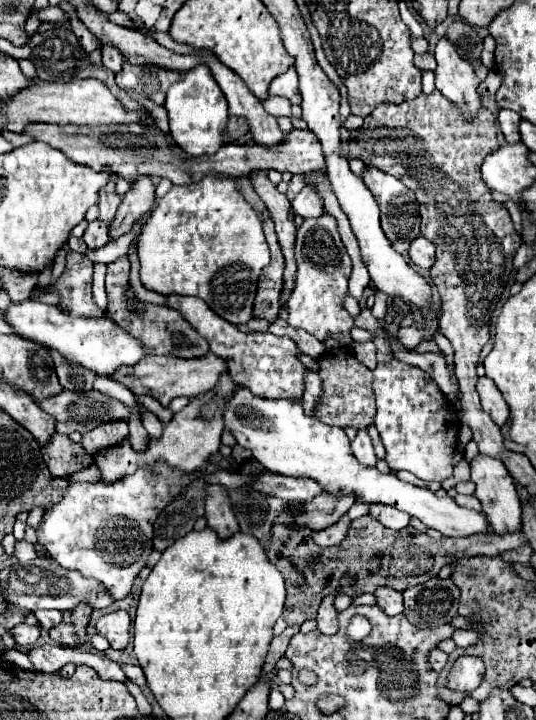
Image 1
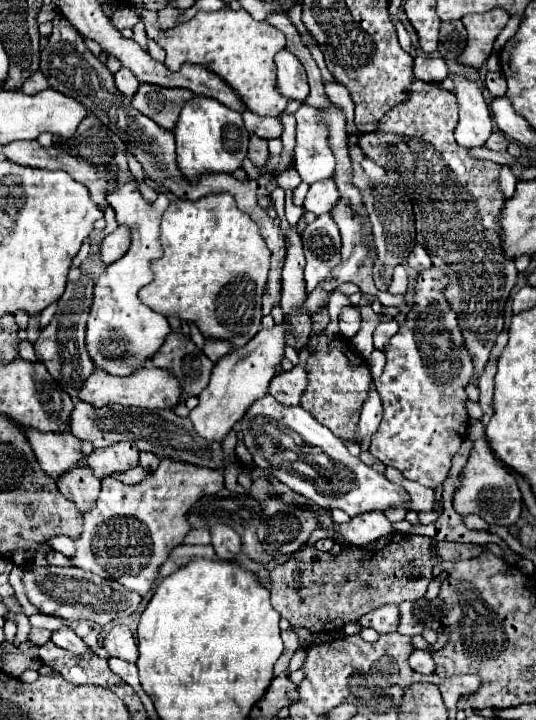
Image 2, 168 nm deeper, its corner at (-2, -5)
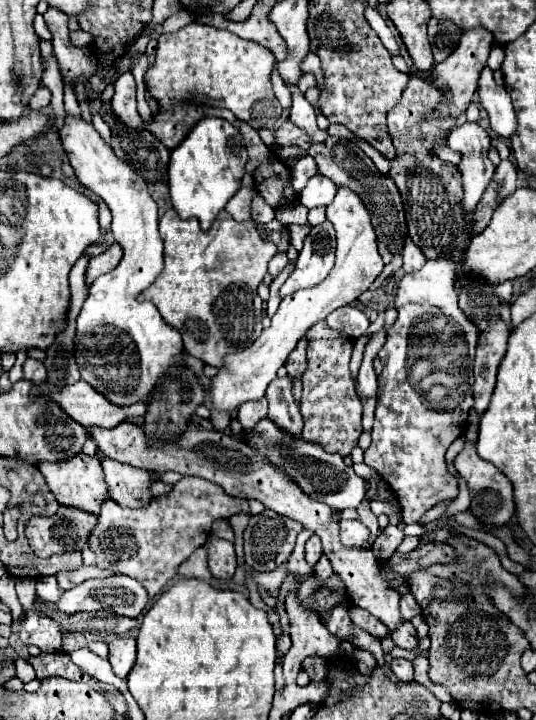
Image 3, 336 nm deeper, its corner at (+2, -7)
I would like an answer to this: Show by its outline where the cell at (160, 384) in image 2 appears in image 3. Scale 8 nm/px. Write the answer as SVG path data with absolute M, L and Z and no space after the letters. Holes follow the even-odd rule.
M79 380L73 386L51 386L51 384L43 384L43 386L35 386L33 394L45 394L49 398L53 398L71 418L75 418L75 422L83 424L83 426L101 426L101 428L113 428L123 420L137 420L143 418L147 412L147 402L139 400L131 406L115 406L113 402L107 402L107 398L103 398L103 394L97 394L97 390L93 390L91 384Z

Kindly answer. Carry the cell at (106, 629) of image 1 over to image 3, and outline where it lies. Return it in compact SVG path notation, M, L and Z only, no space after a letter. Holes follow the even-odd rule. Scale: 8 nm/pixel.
M125 636L113 638L109 642L109 662L113 666L115 676L127 678L127 674L135 664L135 640Z

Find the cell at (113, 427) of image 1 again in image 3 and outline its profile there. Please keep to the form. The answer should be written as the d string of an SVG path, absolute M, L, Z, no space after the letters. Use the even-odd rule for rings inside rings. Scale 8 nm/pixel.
M109 458L101 460L103 472L105 472L105 482L109 488L109 496L119 502L121 506L143 506L151 494L151 476L143 468L135 468L131 464L115 462Z

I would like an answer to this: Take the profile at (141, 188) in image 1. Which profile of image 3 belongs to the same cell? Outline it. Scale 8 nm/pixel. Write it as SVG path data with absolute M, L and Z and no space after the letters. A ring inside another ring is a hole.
M113 242L105 252L97 254L97 256L91 256L89 260L89 266L87 266L87 282L91 284L97 276L109 272L111 268L115 268L121 260L121 246L117 242Z

